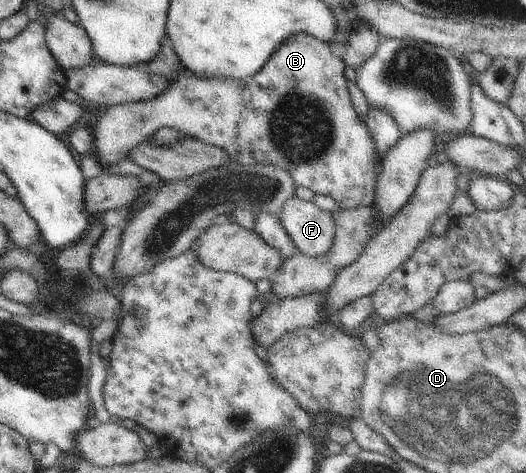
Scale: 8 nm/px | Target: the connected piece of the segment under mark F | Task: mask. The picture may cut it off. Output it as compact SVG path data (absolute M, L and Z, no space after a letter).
M292 195L278 213L287 235L298 250L311 257L317 257L330 250L335 241L335 216L320 209L313 201L305 201Z

